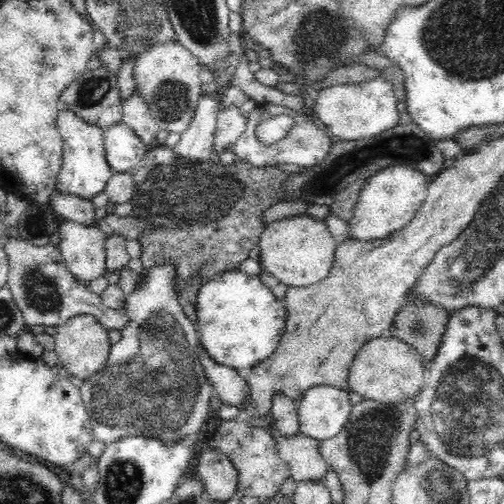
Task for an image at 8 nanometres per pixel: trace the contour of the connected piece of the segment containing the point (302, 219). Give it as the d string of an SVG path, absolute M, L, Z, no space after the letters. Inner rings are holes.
M308 213L278 219L266 226L261 234L260 267L286 287L310 286L328 276L337 245L324 219L320 220Z

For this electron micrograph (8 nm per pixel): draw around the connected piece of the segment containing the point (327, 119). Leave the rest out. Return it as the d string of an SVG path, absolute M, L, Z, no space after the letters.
M381 76L360 84L326 85L318 91L313 114L334 140L360 140L376 136L398 124L396 102L400 98L394 92L392 83Z

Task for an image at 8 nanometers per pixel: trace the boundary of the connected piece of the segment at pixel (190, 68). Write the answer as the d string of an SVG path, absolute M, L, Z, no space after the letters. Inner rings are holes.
M176 40L152 46L142 54L136 55L133 78L135 88L146 101L150 113L162 130L183 133L192 122L197 100L200 98L201 64L185 46Z

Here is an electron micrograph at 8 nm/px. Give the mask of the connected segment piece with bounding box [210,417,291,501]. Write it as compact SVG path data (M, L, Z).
M241 417L233 420L222 420L214 438L210 442L211 449L226 453L237 470L237 492L240 495L256 496L265 501L275 498L280 486L290 478L291 468L280 458L277 443L267 429L250 426Z

